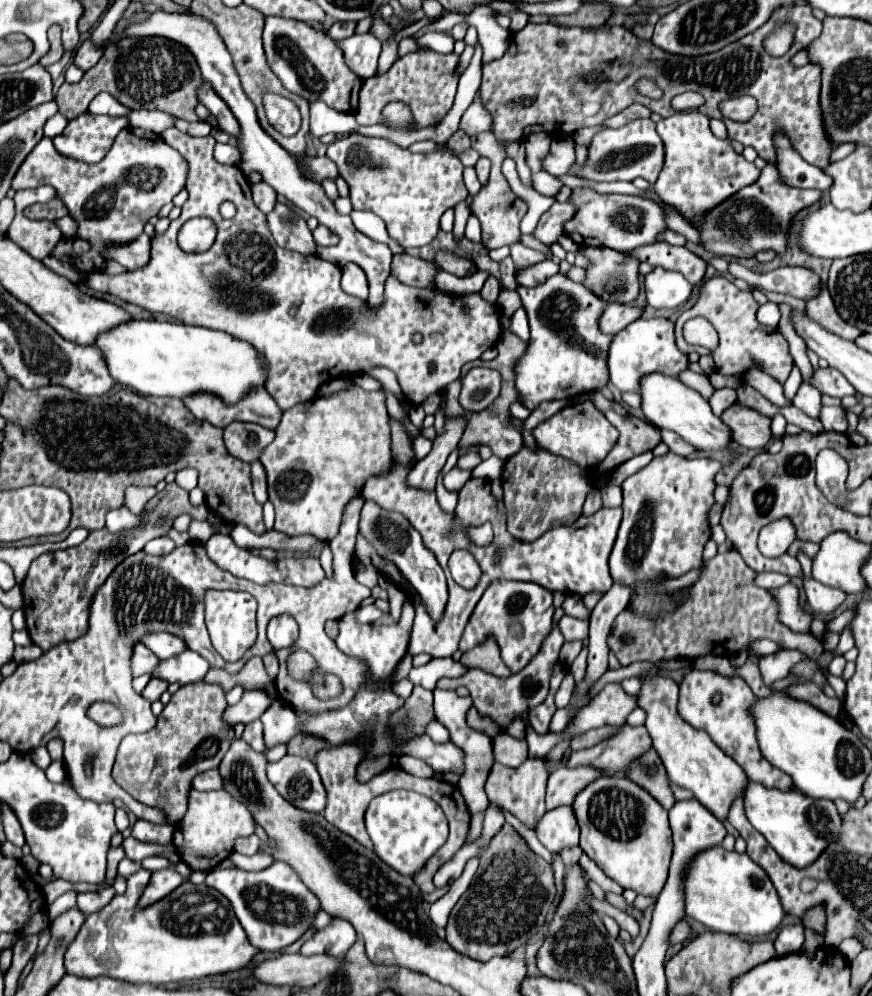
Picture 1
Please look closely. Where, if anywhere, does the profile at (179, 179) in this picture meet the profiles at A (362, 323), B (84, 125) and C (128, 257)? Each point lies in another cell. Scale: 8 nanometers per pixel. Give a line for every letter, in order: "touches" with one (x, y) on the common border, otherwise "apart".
A: touches (181, 154)
B: touches (83, 161)
C: touches (121, 245)

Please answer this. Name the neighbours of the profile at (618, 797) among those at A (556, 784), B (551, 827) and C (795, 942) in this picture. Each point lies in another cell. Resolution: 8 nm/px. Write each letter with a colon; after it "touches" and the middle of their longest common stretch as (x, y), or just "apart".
A: touches (586, 786)
B: touches (577, 822)
C: apart

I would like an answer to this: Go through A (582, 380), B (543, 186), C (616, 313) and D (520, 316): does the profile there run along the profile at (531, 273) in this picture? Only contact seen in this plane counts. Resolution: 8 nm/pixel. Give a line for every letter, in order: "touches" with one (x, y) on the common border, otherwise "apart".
A: touches (539, 283)
B: apart
C: apart
D: apart

